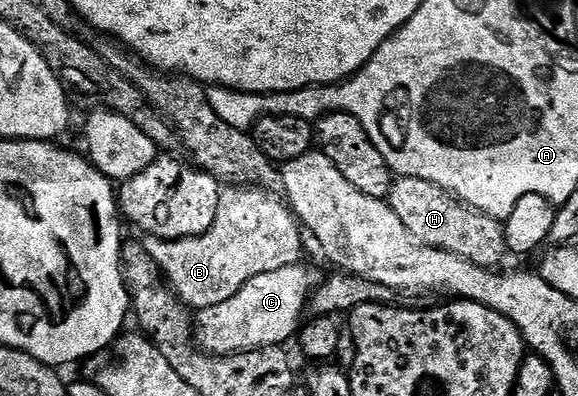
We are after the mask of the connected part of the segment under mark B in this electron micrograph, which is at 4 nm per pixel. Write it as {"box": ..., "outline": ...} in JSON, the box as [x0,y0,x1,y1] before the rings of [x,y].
{"box":[143,187,302,310],"outline":[[[221,187],[218,214],[214,214],[214,226],[206,234],[181,240],[148,238],[143,241],[144,249],[154,258],[161,277],[181,304],[192,310],[218,306],[218,302],[234,298],[250,278],[301,261],[302,225],[287,203],[277,196],[265,188]]]}

